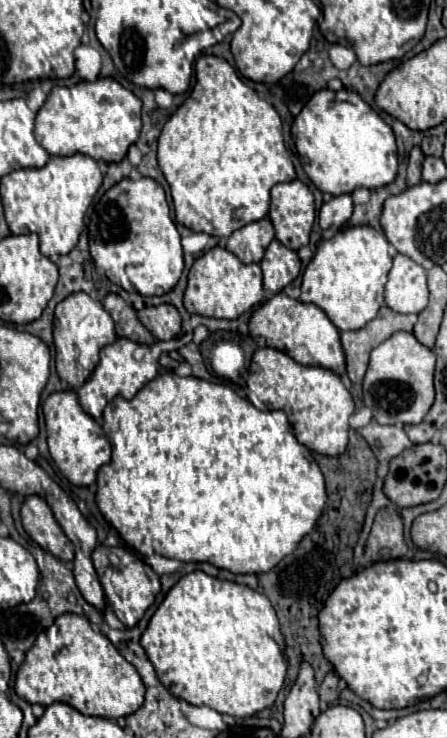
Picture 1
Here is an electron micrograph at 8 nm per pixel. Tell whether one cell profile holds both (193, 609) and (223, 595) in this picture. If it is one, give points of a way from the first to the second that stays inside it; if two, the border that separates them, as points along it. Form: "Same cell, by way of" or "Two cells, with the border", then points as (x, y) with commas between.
Same cell, by way of (202, 596), (210, 596)

